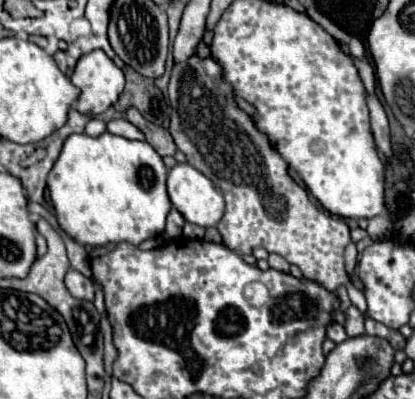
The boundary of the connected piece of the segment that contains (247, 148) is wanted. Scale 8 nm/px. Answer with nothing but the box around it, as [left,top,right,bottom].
[169,53,351,291]

